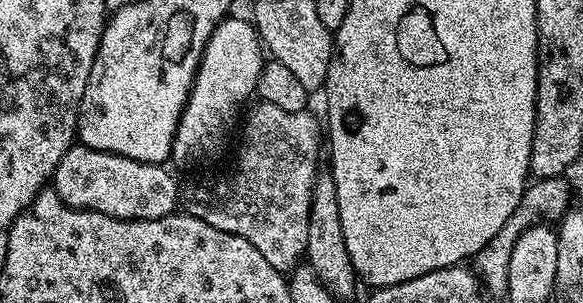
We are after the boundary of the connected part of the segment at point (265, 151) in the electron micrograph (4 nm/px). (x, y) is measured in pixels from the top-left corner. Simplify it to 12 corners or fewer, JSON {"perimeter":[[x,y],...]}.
{"perimeter":[[250,105],[237,171],[184,191],[271,268],[305,258],[323,154],[308,109]]}

